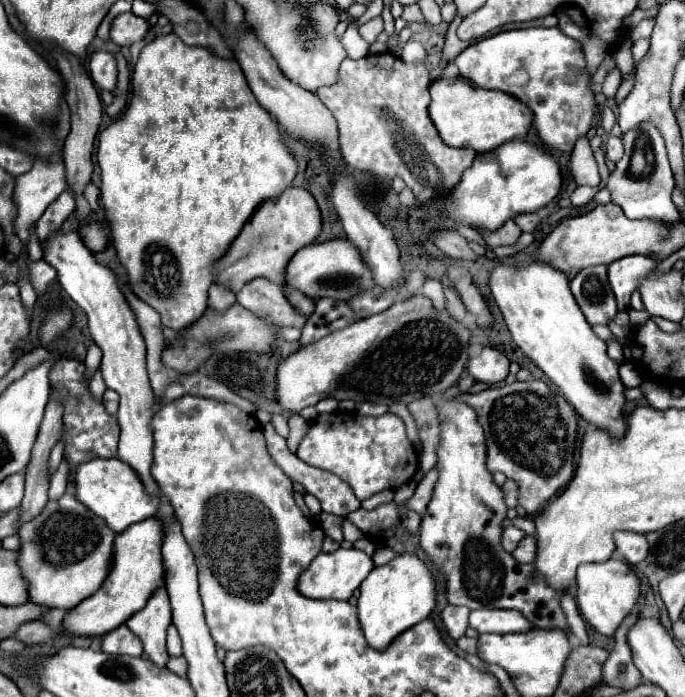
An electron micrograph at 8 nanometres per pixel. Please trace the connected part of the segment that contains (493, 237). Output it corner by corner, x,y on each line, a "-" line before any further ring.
506,221
498,231
490,233
490,231
482,231
478,229
482,235
484,235
484,241
488,243
488,247
500,247
500,245
514,245
520,237
522,231
518,231
518,225
514,221

